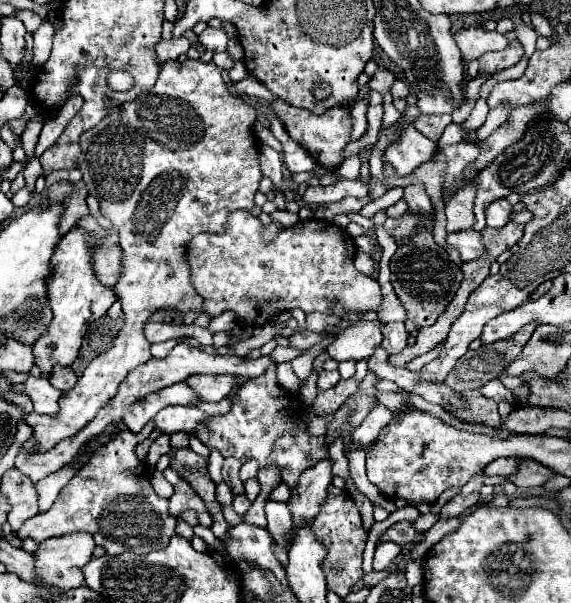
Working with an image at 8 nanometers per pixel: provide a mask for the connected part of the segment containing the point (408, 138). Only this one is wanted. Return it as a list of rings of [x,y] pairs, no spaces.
[[[399,120],[398,129],[402,130],[401,138],[388,147],[384,159],[389,162],[399,176],[411,174],[417,166],[431,160],[437,144],[433,140],[427,140],[425,136],[419,136],[413,122]]]

